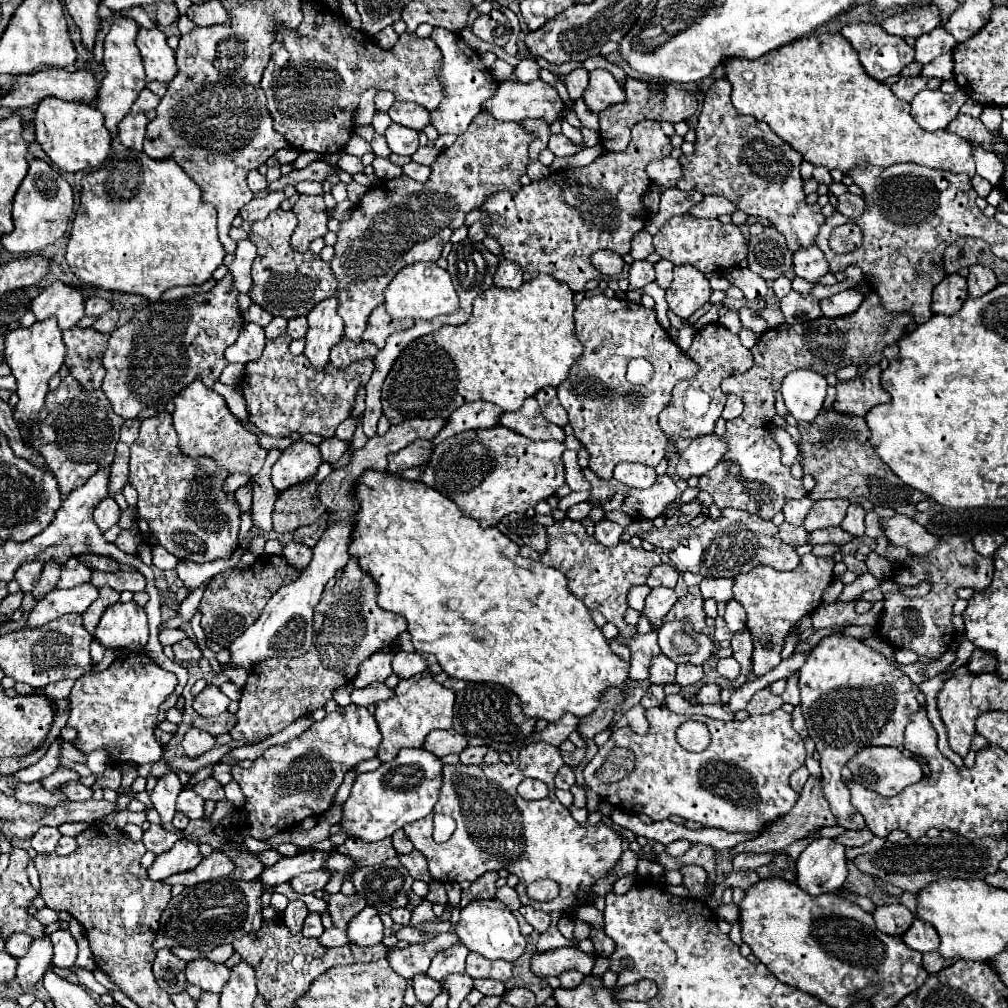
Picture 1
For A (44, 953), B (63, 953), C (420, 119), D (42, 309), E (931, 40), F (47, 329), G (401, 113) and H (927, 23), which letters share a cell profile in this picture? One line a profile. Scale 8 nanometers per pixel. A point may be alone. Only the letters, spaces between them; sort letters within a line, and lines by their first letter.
A
B
C G
D
E
F
H

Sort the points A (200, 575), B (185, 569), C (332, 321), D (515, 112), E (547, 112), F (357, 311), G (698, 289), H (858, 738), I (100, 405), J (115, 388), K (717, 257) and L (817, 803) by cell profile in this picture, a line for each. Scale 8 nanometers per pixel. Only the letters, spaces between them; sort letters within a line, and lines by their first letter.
A B
C
D E
F
G
H
I
J
K
L

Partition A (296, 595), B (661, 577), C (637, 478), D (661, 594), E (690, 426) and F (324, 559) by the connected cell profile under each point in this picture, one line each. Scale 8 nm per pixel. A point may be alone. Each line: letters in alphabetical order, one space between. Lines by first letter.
A F
B
C
D
E

